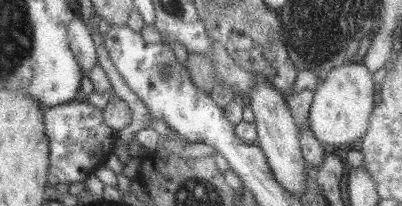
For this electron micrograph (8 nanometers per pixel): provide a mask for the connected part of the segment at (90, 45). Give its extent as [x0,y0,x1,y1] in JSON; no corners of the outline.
[67,16,98,76]

